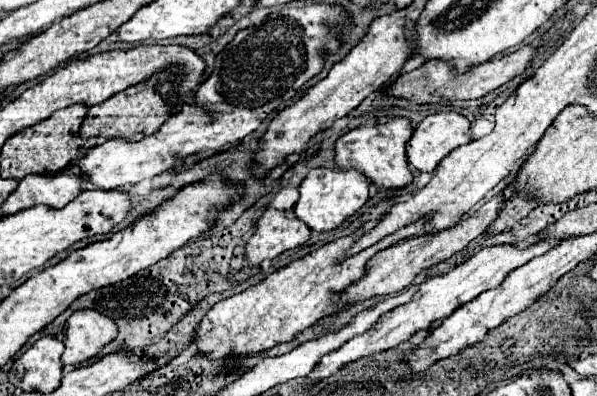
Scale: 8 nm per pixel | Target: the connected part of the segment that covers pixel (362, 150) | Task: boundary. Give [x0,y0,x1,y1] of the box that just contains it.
[334,118,414,190]

